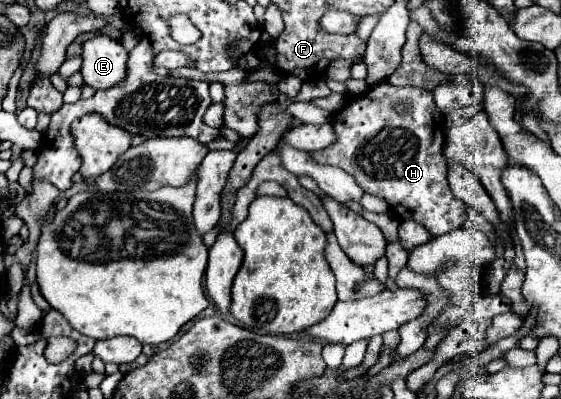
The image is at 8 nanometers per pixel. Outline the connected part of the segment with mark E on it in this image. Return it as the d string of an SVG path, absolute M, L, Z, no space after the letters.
M93 37L83 45L83 83L95 91L115 87L127 79L127 49L109 37Z

